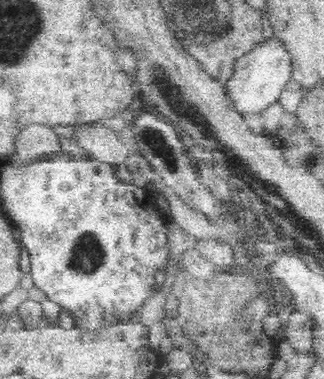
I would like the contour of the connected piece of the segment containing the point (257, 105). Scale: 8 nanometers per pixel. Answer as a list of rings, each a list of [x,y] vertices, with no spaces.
[[[271,38],[259,44],[259,48],[241,55],[234,64],[234,71],[228,78],[226,93],[233,102],[233,108],[243,116],[260,114],[277,101],[285,83],[291,78],[291,61],[283,45]]]

